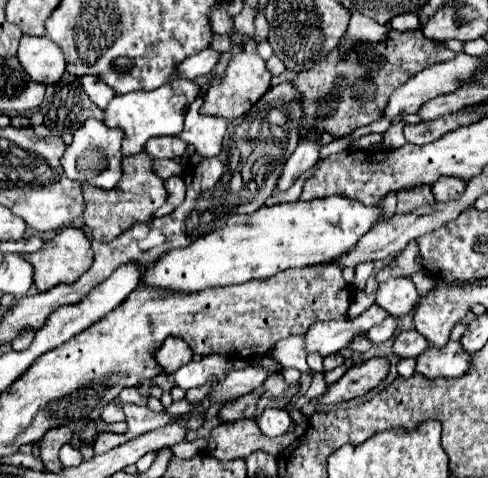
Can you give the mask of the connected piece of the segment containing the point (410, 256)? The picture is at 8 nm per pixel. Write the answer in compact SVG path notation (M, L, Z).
M410 242L394 262L390 262L384 270L380 270L376 274L376 282L386 282L388 278L398 278L398 276L408 278L420 270L422 270L422 260L420 260L420 252L418 252L418 244Z

